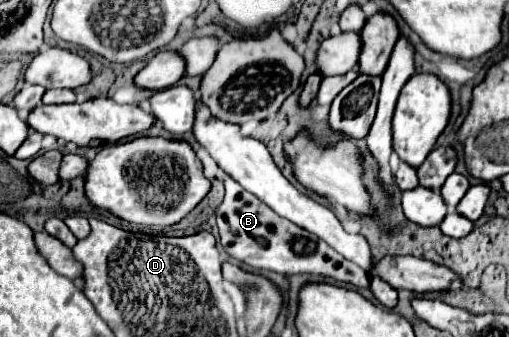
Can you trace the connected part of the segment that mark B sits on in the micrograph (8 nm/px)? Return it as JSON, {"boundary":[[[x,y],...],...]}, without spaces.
{"boundary":[[[223,175],[223,183],[225,183],[225,199],[217,209],[217,227],[221,235],[221,245],[229,255],[233,255],[239,261],[245,261],[247,265],[271,269],[285,275],[311,273],[331,277],[339,283],[351,283],[355,287],[371,285],[371,279],[367,281],[367,271],[363,271],[349,259],[343,259],[343,255],[333,251],[333,247],[329,247],[317,235],[273,213],[273,209],[261,203],[253,193],[245,191],[229,175]]]}

